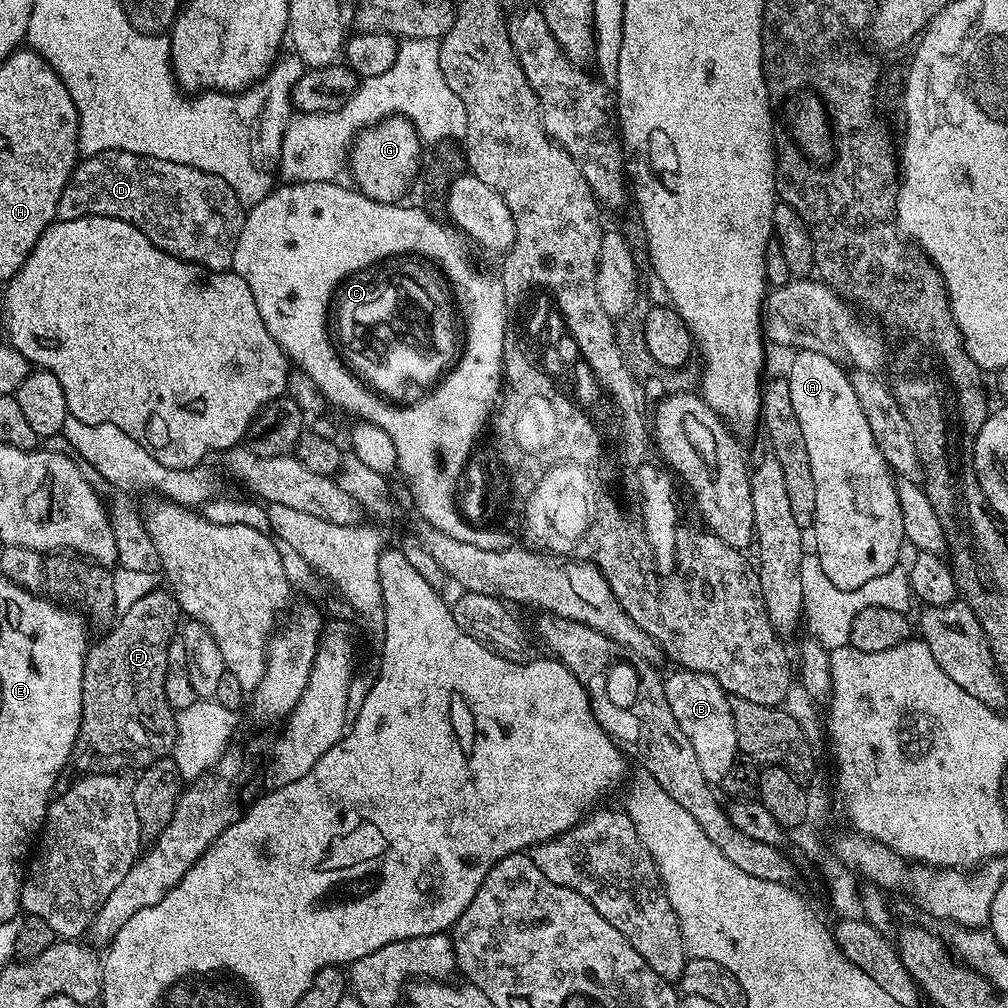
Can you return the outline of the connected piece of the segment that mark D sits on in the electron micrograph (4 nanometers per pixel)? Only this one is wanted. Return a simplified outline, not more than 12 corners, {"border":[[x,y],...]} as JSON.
{"border":[[83,157],[56,220],[118,218],[227,272],[245,205],[194,166]]}

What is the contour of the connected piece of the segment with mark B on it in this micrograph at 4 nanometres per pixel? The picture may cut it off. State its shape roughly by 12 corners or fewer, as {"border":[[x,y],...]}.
{"border":[[710,674],[664,676],[708,783],[738,758],[730,697]]}

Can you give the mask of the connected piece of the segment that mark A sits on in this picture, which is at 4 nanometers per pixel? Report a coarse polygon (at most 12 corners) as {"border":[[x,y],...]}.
{"border":[[840,360],[786,379],[814,554],[854,590],[901,563],[897,477]]}

